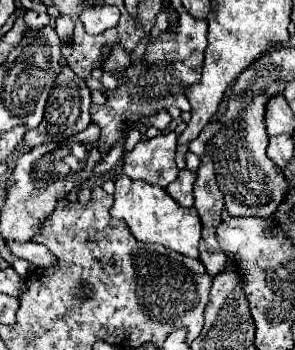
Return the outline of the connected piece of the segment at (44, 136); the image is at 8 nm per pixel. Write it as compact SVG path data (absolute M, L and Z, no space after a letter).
M68 66L62 68L60 76L56 78L56 86L52 88L50 96L48 96L48 104L46 104L46 112L44 112L44 120L40 122L40 126L36 130L30 130L24 136L24 146L26 148L36 148L42 144L50 144L50 142L62 142L78 132L82 132L88 124L90 124L90 110L92 106L92 98L90 98L90 90L84 84L84 80L80 76L76 76Z

